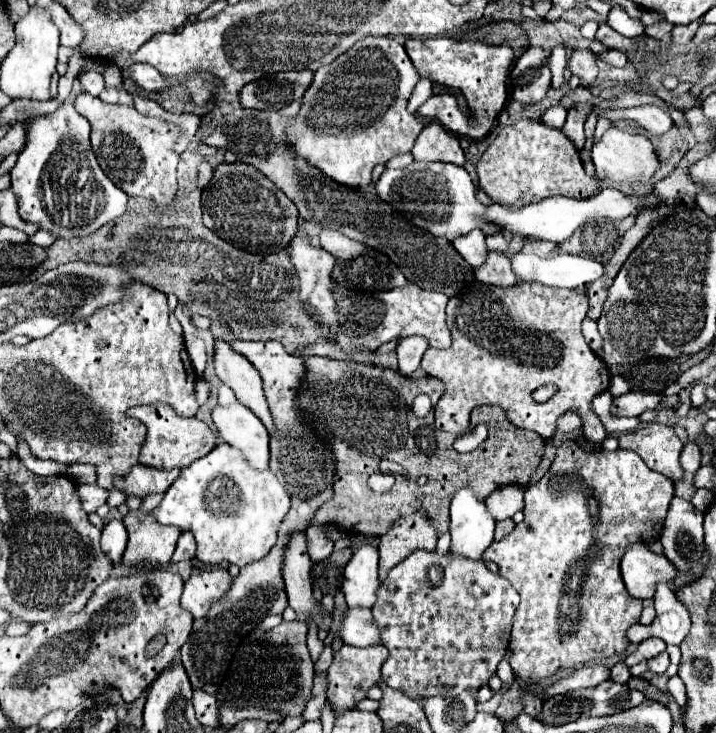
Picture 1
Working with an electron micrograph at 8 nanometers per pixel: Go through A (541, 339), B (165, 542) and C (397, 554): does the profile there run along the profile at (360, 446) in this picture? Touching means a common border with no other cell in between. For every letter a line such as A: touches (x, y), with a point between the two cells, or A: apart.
A: touches (506, 418)
B: apart
C: touches (412, 513)

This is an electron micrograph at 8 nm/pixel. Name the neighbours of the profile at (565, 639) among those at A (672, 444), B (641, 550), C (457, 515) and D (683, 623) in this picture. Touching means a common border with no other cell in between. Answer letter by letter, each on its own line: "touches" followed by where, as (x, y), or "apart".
A: touches (647, 464)
B: touches (621, 574)
C: touches (486, 549)
D: touches (627, 632)

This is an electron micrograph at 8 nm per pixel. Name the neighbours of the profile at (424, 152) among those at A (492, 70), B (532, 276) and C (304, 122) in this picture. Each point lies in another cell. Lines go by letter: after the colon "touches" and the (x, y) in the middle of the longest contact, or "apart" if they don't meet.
A: touches (443, 126)
B: apart
C: touches (417, 136)

